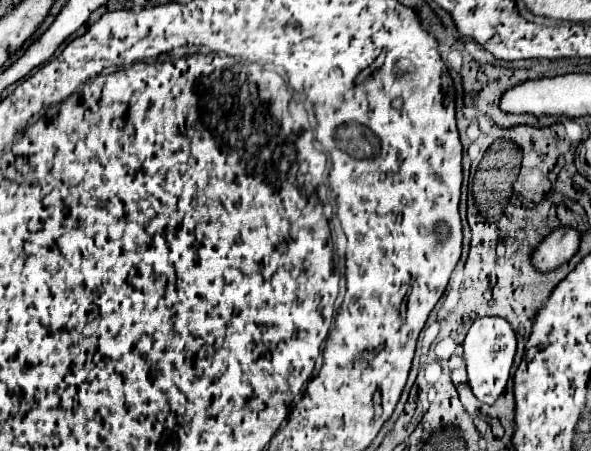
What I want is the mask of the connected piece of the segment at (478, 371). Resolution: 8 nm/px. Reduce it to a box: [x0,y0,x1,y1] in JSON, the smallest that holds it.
[463,316,517,404]

